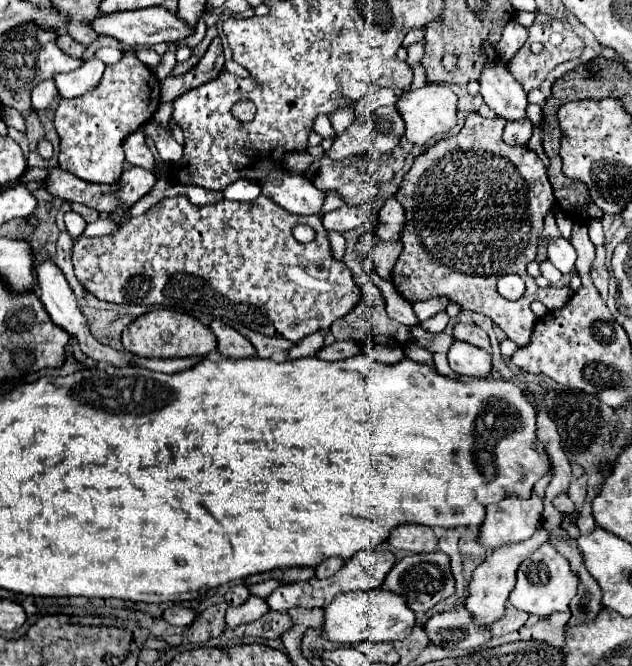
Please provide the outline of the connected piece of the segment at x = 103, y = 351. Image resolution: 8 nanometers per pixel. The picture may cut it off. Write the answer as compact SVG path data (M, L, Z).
M44 259L44 261L36 263L36 265L34 265L34 273L36 273L36 285L38 285L40 299L42 299L44 307L46 307L46 311L48 311L50 319L52 319L56 325L64 327L64 331L68 331L70 335L74 335L74 337L78 339L78 343L80 343L80 349L82 349L88 357L92 357L92 359L96 359L96 361L106 361L106 363L110 363L110 365L114 365L114 367L130 367L130 365L134 365L132 355L128 355L128 353L124 353L124 351L116 351L116 349L112 349L112 347L104 347L102 343L98 343L98 341L92 337L92 333L88 331L86 319L84 319L82 311L78 309L76 297L74 297L70 285L68 285L64 273L56 267L56 263L54 263L52 259Z

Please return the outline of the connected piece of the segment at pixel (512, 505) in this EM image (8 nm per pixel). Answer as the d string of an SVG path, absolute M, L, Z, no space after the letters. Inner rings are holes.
M534 491L530 499L518 499L516 495L504 497L502 501L488 505L478 541L488 549L498 549L504 543L530 539L540 527L542 511L544 501Z

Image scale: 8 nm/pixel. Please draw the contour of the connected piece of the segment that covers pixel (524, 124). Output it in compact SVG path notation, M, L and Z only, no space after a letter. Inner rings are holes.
M518 119L518 121L508 121L504 129L504 141L508 145L526 145L530 135L532 135L532 121L530 119Z

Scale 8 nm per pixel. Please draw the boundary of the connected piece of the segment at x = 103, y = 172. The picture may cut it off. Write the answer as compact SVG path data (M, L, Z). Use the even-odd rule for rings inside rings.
M124 51L122 59L114 65L106 65L100 83L88 93L74 99L60 99L54 113L54 127L60 137L58 167L88 181L88 183L112 183L122 175L124 149L122 141L146 125L160 105L160 81L156 75L136 57L134 51Z

